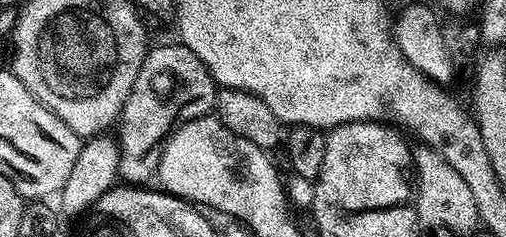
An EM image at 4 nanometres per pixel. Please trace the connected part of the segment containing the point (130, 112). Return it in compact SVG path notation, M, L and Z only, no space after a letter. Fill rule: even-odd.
M175 42L175 44L162 44L159 48L151 47L146 53L140 74L132 86L132 94L128 102L122 108L122 114L117 121L118 136L116 143L118 145L118 173L127 185L142 186L145 185L149 176L153 177L158 170L158 163L162 160L162 152L166 149L166 141L174 135L177 124L187 124L201 116L211 115L214 106L214 97L216 95L216 85L210 72L188 50L185 44Z

